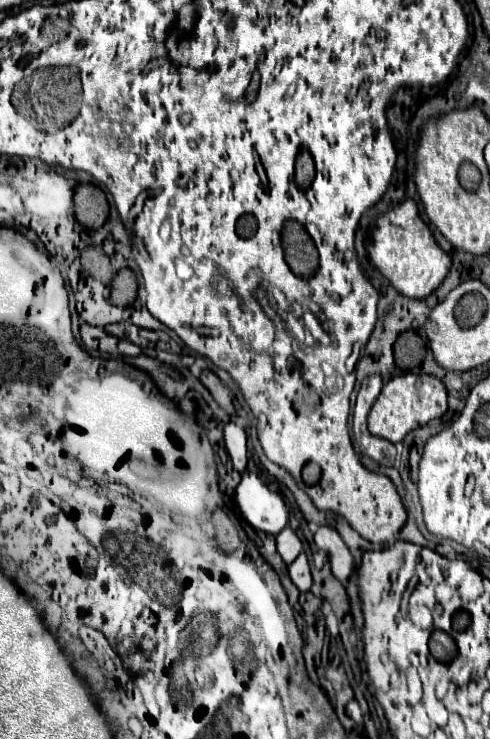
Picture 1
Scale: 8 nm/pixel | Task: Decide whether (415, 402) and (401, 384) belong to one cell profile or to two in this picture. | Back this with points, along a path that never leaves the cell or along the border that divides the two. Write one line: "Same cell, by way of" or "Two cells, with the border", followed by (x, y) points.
Same cell, by way of (407, 394)

